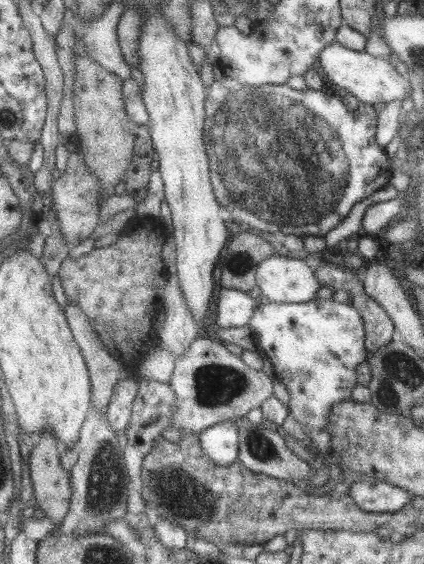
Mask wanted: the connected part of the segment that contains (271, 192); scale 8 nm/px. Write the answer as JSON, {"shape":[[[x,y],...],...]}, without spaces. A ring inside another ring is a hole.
{"shape":[[[217,74],[206,90],[204,99],[205,121],[203,121],[203,148],[208,160],[209,182],[213,188],[213,194],[217,203],[228,210],[232,217],[232,225],[244,222],[248,224],[250,230],[261,230],[271,232],[275,239],[282,243],[285,234],[305,237],[314,235],[324,236],[332,227],[335,227],[349,213],[352,205],[359,205],[360,199],[366,198],[371,193],[375,193],[389,183],[389,179],[394,171],[394,165],[386,155],[383,148],[376,143],[376,119],[375,111],[371,106],[359,103],[357,110],[349,111],[340,100],[340,94],[329,95],[321,90],[309,89],[307,86],[303,90],[289,88],[286,84],[259,85],[255,88],[248,88],[237,80],[227,78],[223,74]]]}

